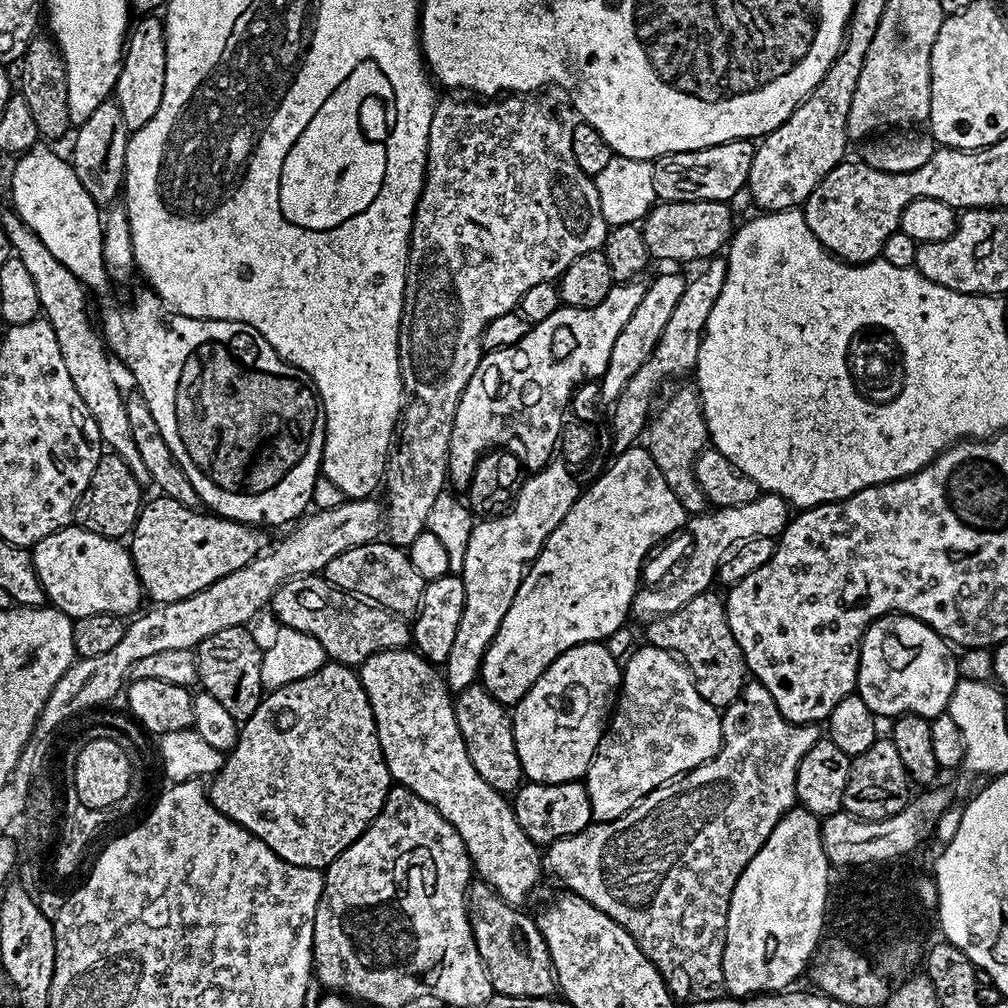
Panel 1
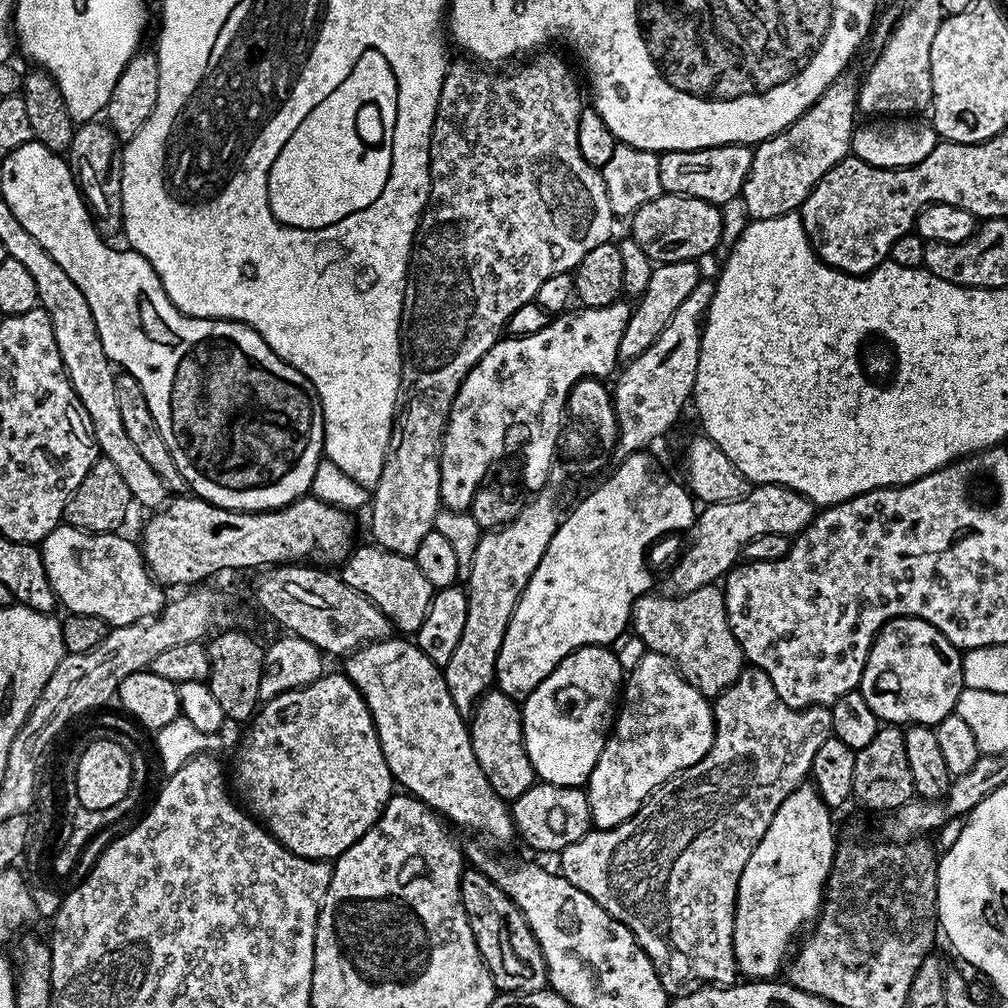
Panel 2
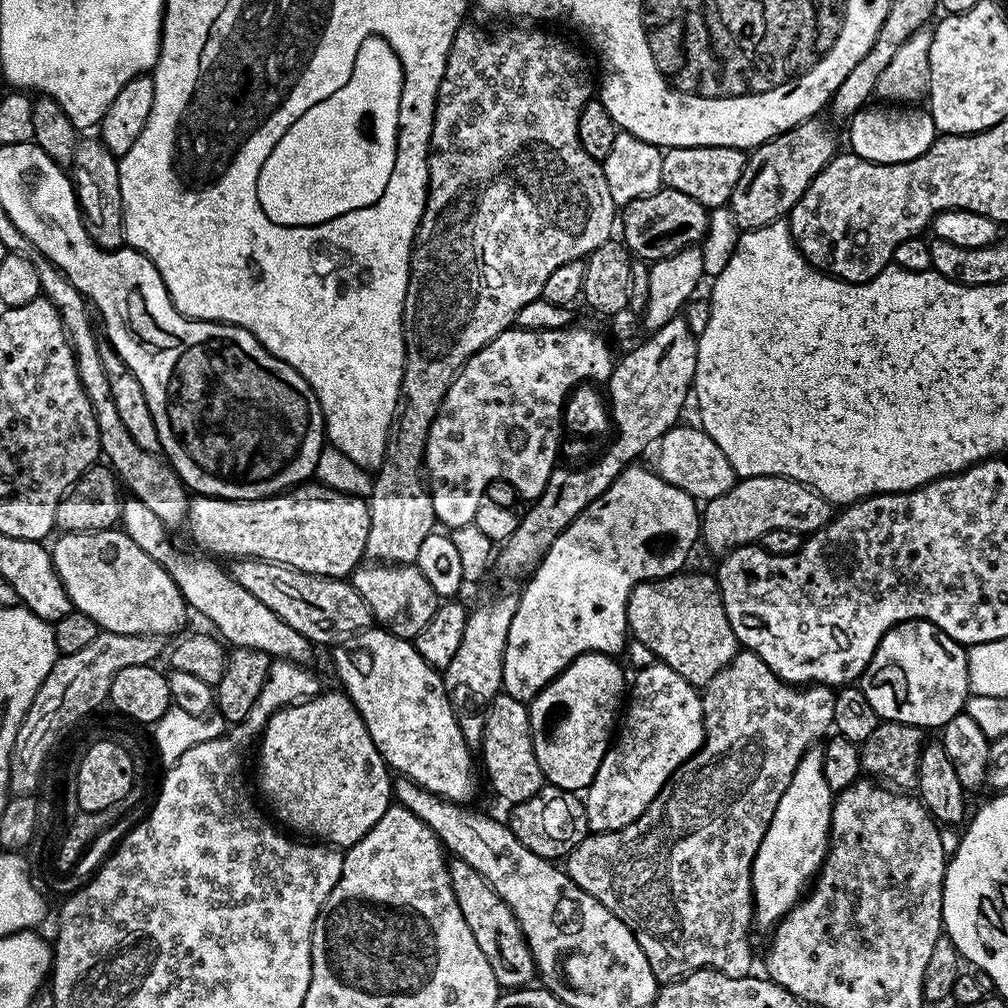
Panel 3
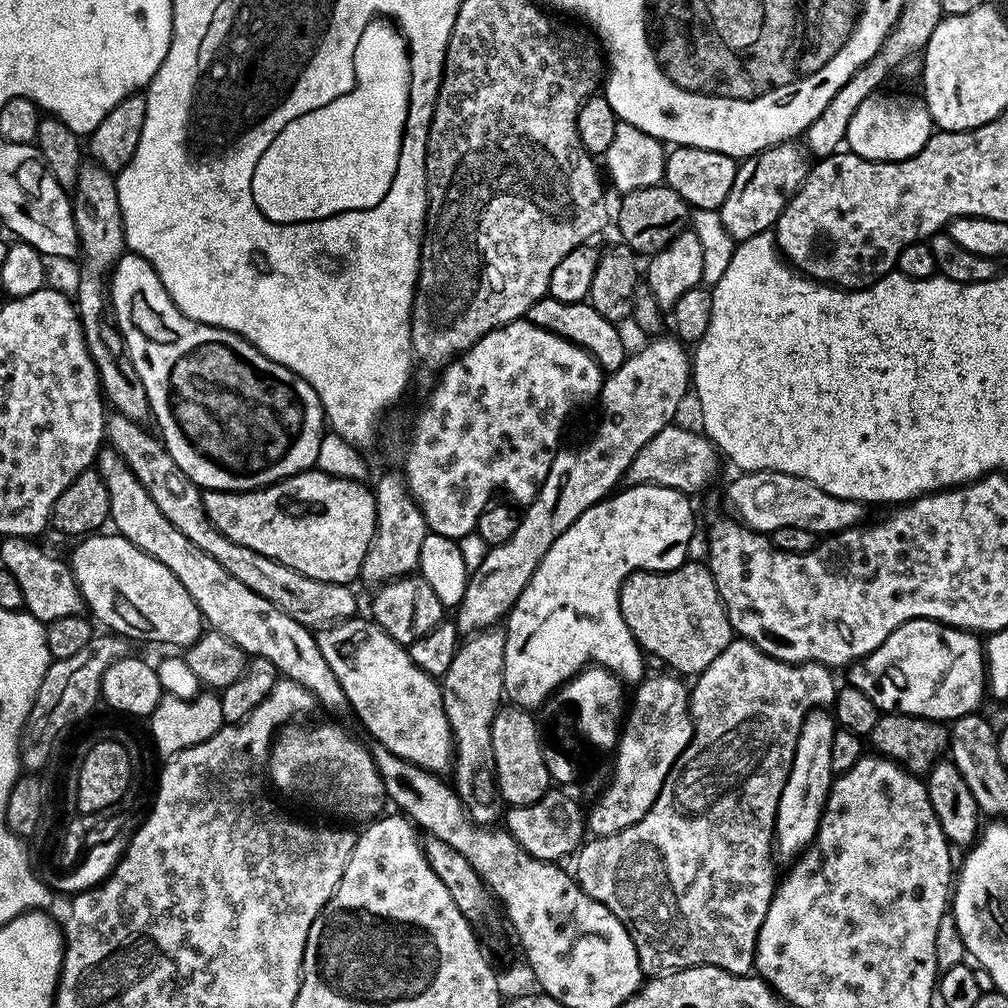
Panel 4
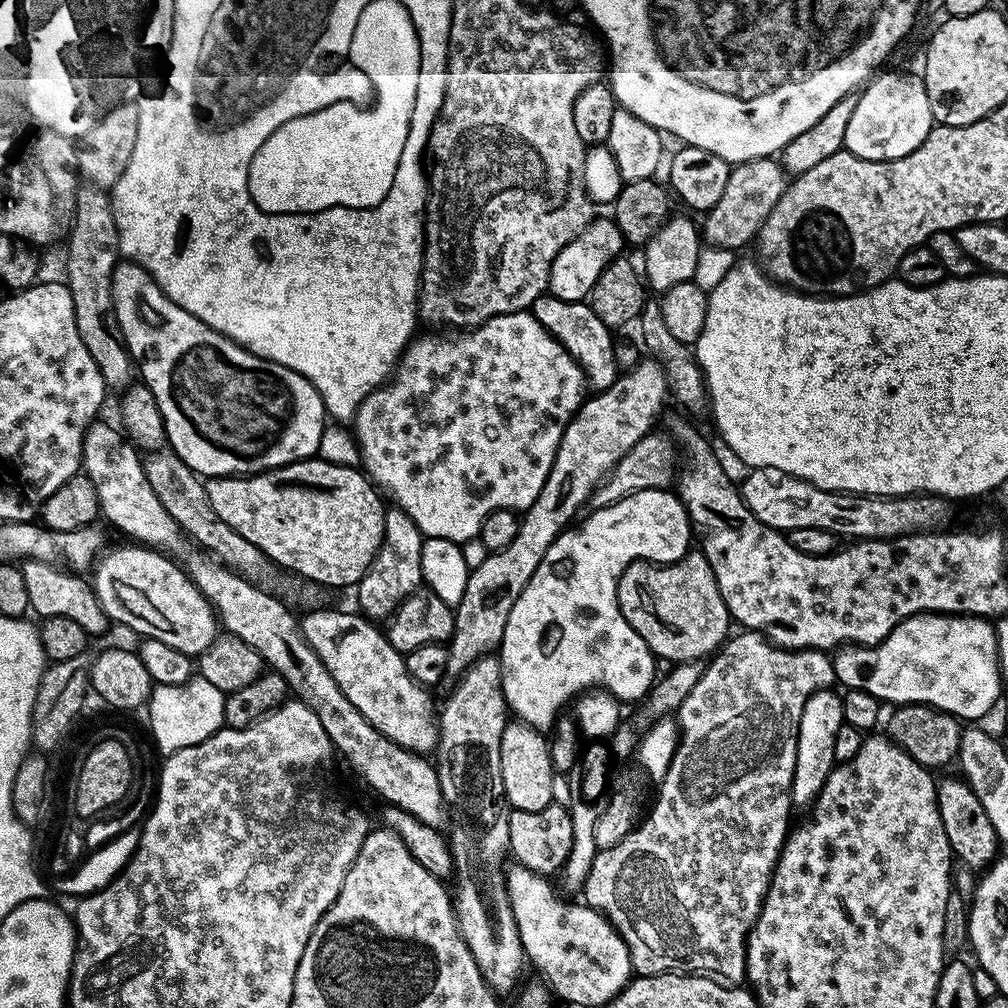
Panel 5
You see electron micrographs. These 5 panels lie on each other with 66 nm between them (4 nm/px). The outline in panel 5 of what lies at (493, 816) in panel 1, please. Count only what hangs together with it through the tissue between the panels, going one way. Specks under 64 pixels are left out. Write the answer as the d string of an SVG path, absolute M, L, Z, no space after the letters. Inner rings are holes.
M308 610L300 620L300 633L318 658L330 670L334 682L358 706L362 718L370 722L390 742L417 754L435 749L438 720L428 701L429 689L414 682L406 670L404 656L390 646L387 635L373 621L352 612Z

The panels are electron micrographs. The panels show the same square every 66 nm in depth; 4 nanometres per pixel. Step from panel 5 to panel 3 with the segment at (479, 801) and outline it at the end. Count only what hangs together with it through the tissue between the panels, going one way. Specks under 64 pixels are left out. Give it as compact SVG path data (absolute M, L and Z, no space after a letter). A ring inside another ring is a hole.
M515 595L496 596L493 600L482 601L476 609L473 607L468 614L462 643L458 645L450 666L442 670L444 689L448 691L448 700L462 730L462 738L466 738L469 746L479 746L482 742L484 711L502 691L506 638L510 634L510 622L514 622L516 602Z

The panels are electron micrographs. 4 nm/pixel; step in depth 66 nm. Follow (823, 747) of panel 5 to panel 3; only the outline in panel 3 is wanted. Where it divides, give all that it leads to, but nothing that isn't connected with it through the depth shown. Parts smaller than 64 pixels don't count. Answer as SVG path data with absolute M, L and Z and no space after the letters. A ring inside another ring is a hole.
M813 746L804 751L804 757L794 770L794 778L790 778L790 786L786 786L786 794L778 798L778 810L774 810L774 818L770 818L770 826L762 838L762 846L758 846L758 854L752 863L754 920L757 925L768 928L767 930L775 929L781 918L805 895L806 889L813 883L824 857L828 854L834 794L830 786L826 786L826 774L822 772L823 760L823 747Z

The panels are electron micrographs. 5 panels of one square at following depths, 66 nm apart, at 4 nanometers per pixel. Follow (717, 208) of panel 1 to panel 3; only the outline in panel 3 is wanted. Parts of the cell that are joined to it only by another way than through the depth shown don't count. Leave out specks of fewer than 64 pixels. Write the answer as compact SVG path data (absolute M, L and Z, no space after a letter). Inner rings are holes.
M661 187L654 194L646 194L646 198L634 198L634 202L623 205L618 216L618 228L624 231L622 242L633 257L640 262L655 262L662 258L670 258L670 254L678 254L678 250L699 245L708 229L709 209L704 208L690 194L682 194L682 190Z

